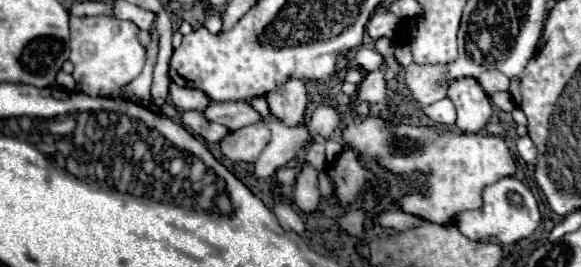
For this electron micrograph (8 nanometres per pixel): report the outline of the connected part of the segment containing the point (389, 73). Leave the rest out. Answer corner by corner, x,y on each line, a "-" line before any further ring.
389,50
389,52
385,52
383,54
385,56
385,62
387,62
387,68
385,68
385,82
389,82
391,78
395,78
397,76
397,72
399,72
399,62
395,60
395,56
393,56
393,52

